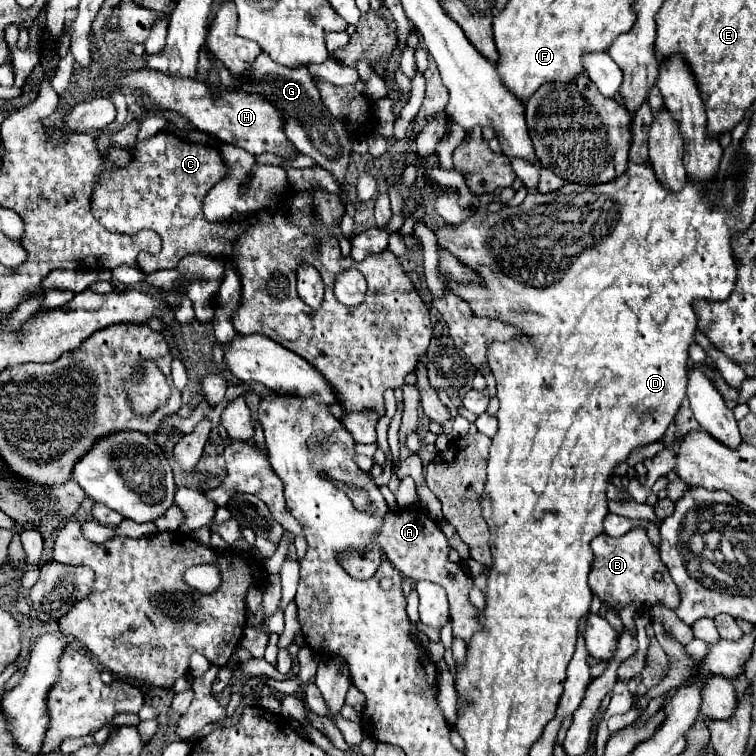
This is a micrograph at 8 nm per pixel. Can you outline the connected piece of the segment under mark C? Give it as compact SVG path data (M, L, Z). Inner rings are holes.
M158 132L154 138L148 138L144 142L136 142L130 152L134 154L130 166L116 168L112 172L106 172L100 182L94 188L92 194L92 214L94 218L108 230L108 232L120 232L128 236L136 236L140 230L154 230L162 240L162 250L158 254L138 254L138 266L144 274L154 274L158 270L174 270L178 262L188 254L202 254L210 258L226 258L236 264L236 270L240 272L240 284L242 284L242 302L232 312L230 320L240 336L250 334L262 334L272 338L274 342L282 344L284 348L296 352L298 356L306 358L316 366L322 376L336 388L340 404L354 412L364 408L374 408L378 414L384 416L384 400L382 394L386 388L400 388L404 384L404 376L410 374L416 368L416 362L420 356L426 354L430 338L432 338L432 324L430 324L430 312L428 306L422 302L420 294L416 292L412 280L402 270L402 264L398 258L384 250L382 254L368 256L362 262L354 262L350 258L340 256L338 238L330 234L332 228L340 226L340 220L344 216L344 204L336 194L330 194L324 188L310 188L306 190L312 196L312 214L318 224L310 226L308 232L302 232L290 218L288 212L284 212L284 206L290 200L292 190L284 190L284 194L272 194L268 200L270 210L270 222L266 212L250 214L242 220L224 220L224 222L208 222L202 214L202 198L204 194L222 178L228 176L228 166L224 166L224 160L220 152L212 146L192 144L186 142L174 134ZM300 264L312 264L322 280L324 280L324 300L318 310L312 310L306 306L296 292L296 268ZM356 268L365 277L367 292L364 302L360 306L348 308L340 304L334 296L334 282L338 278L338 272Z

